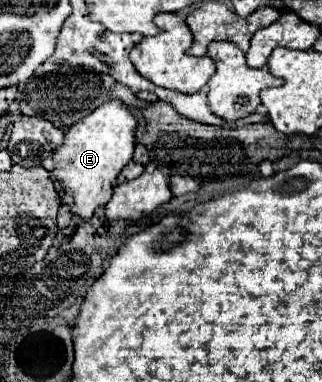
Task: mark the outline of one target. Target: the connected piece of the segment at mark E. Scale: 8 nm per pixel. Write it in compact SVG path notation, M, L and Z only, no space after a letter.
M110 101L68 129L64 143L52 153L52 179L60 183L62 191L58 193L58 199L60 203L68 205L72 215L88 221L98 207L108 203L118 173L132 159L136 123L136 117L132 117L122 101Z

